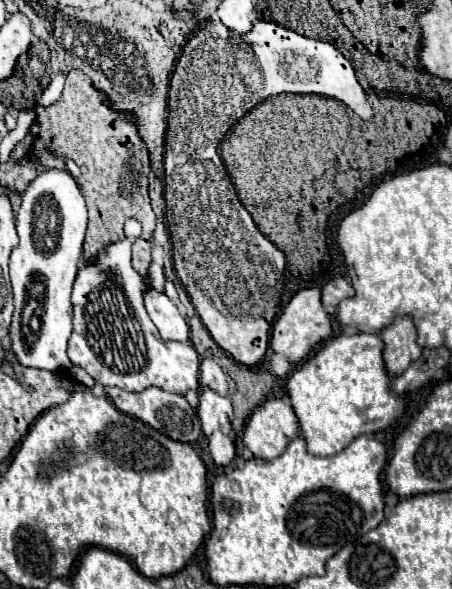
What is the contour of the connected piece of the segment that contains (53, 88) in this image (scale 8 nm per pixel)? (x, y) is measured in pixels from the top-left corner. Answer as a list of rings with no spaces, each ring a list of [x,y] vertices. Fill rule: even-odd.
[[[57,73],[55,77],[53,77],[53,81],[51,81],[51,85],[43,91],[43,95],[37,99],[37,107],[41,107],[41,105],[51,105],[51,103],[55,103],[57,99],[59,99],[59,95],[61,95],[61,91],[63,91],[63,85],[65,85],[65,73]]]

